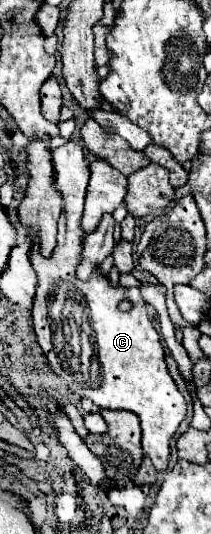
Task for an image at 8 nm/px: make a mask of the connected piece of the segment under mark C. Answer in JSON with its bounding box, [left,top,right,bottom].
[30,141,186,471]

